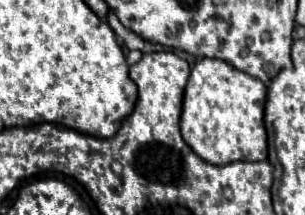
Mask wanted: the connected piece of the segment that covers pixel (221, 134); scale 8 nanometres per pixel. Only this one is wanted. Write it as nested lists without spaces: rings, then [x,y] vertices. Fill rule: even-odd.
[[[200,59],[190,73],[184,107],[182,107],[182,137],[192,151],[212,165],[226,165],[234,161],[266,161],[268,135],[264,127],[266,85],[232,67],[222,59]]]

